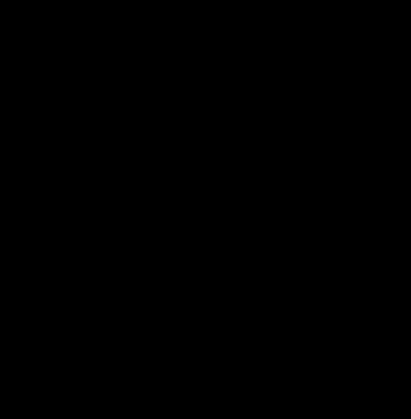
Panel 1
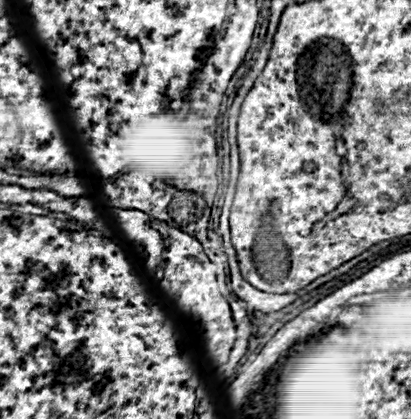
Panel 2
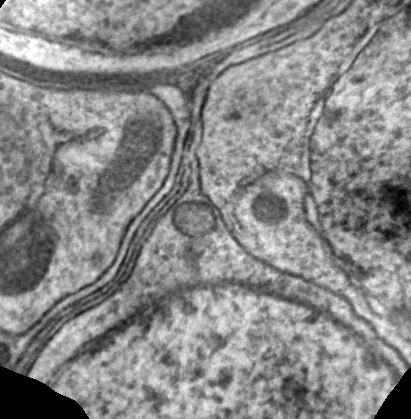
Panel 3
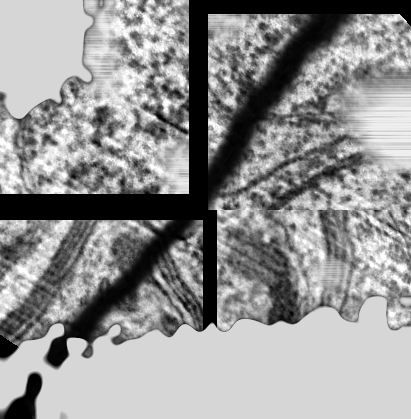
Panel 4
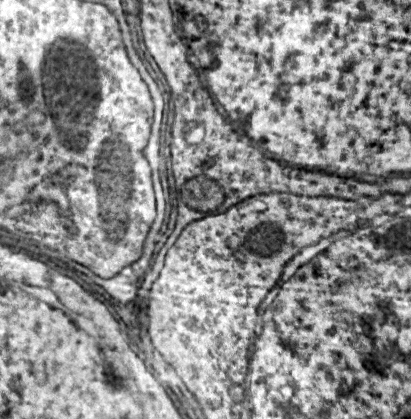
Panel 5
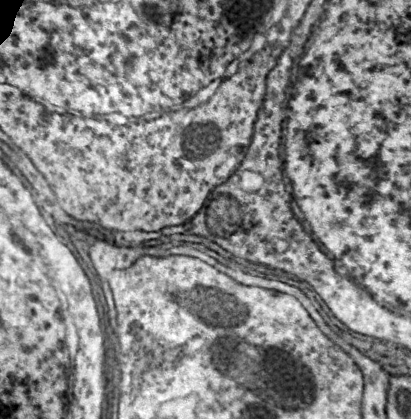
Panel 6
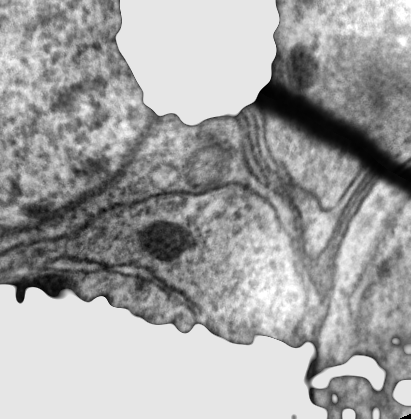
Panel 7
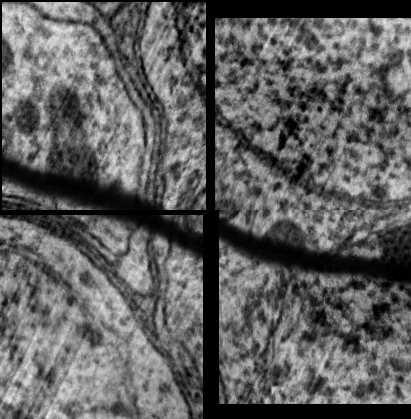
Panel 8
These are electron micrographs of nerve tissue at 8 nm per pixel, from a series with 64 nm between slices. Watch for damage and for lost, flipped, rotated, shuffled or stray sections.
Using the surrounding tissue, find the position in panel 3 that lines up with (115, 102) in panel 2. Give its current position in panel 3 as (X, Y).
(194, 344)

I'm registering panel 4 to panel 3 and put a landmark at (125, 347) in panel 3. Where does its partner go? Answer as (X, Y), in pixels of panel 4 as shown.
(42, 114)

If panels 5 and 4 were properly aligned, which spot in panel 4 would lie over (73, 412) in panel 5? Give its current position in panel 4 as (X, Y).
(228, 301)

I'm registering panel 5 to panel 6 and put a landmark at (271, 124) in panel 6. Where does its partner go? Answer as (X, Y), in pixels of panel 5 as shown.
(307, 177)

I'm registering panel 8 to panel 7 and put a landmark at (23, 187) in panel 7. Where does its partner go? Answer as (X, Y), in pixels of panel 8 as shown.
(379, 166)

